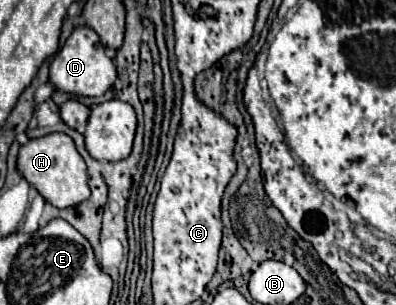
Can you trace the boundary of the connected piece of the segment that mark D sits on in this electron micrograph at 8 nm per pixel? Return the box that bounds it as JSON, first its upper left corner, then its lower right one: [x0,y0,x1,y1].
[49,27,117,97]

